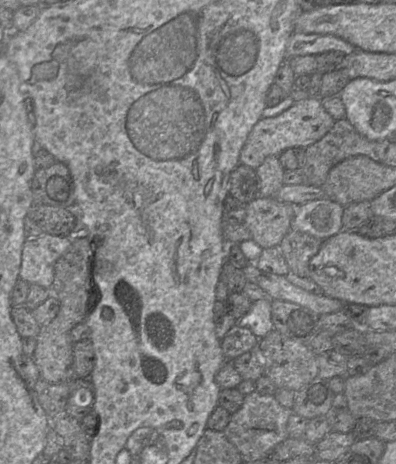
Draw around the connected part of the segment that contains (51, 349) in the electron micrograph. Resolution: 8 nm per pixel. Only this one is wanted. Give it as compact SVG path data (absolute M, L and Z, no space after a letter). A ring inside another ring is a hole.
M87 234L71 237L68 251L55 263L55 276L50 294L56 296L60 302L60 309L56 317L48 324L41 326L36 337L36 348L33 359L38 367L40 378L49 383L71 381L73 372L73 345L70 332L77 324L84 322L88 312L94 305L94 286L92 270L94 268L94 252L91 238Z

